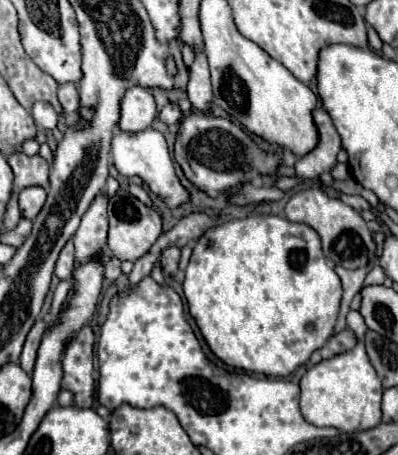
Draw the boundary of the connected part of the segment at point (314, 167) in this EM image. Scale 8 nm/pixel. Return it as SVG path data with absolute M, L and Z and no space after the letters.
M317 108L313 118L319 128L319 144L313 152L297 160L295 164L297 178L317 178L323 172L331 172L337 166L337 152L341 150L341 140L339 134L335 132L335 126L331 124L331 116L327 116L323 108Z

